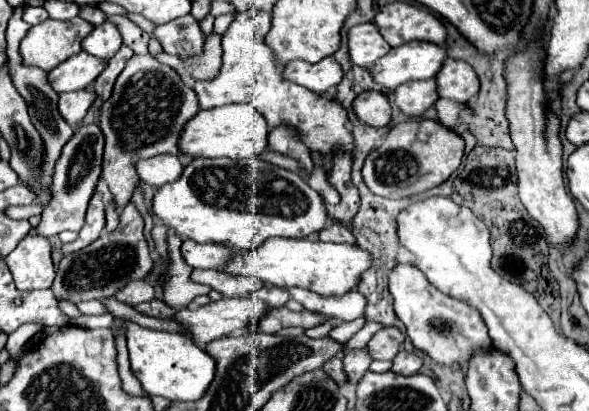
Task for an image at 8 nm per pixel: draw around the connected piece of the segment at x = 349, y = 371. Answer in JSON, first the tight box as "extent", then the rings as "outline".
{"extent":[342,348,372,386],"outline":[[[366,348],[362,350],[352,350],[350,354],[346,354],[342,358],[342,364],[344,364],[344,374],[346,374],[346,385],[356,386],[360,382],[360,378],[364,376],[364,372],[368,370],[372,358],[368,356]]]}

